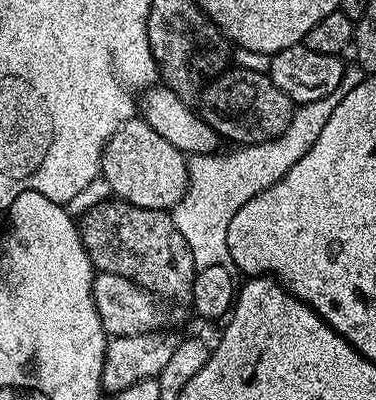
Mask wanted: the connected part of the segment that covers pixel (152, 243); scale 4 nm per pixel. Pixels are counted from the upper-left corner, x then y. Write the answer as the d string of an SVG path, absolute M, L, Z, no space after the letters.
M121 200L94 206L80 218L82 243L95 271L132 280L159 298L191 297L194 289L194 261L173 217L167 211L140 208Z

